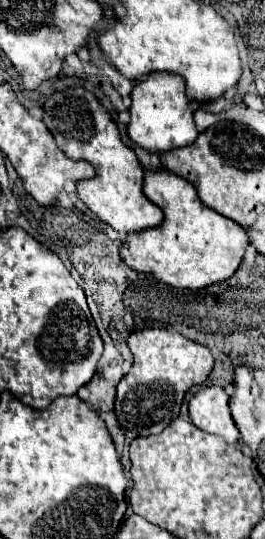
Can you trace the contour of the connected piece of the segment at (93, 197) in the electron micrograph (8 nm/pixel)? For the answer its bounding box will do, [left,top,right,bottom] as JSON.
[43,89,163,237]

